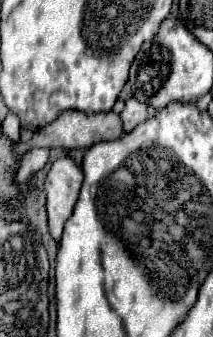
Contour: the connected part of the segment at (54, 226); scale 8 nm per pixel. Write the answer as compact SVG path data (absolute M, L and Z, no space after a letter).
M58 158L44 182L46 190L46 208L48 208L48 226L52 238L58 242L64 230L66 220L72 214L72 208L76 204L80 186L82 186L82 168L70 158Z

